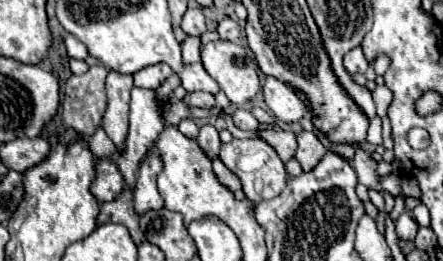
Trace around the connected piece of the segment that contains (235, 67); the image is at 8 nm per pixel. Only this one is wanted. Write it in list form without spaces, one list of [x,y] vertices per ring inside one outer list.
[[[208,42],[202,48],[202,64],[232,104],[246,104],[260,90],[256,62],[236,42]]]

